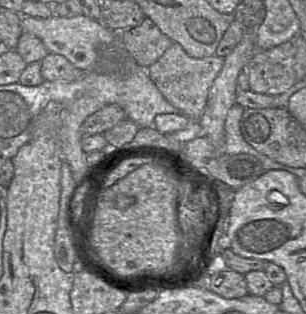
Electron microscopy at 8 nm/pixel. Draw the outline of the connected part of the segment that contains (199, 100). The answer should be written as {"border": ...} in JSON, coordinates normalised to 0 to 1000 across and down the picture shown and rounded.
{"border":[[[565,134],[539,169],[480,220],[484,239],[529,296],[539,315],[559,328],[582,354],[611,369],[627,385],[650,385],[676,331],[683,287],[732,207],[732,185],[696,175],[670,185],[621,182],[595,146]]]}

